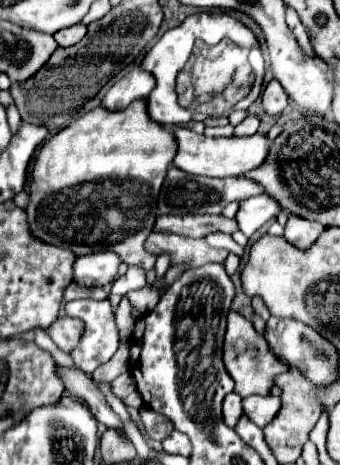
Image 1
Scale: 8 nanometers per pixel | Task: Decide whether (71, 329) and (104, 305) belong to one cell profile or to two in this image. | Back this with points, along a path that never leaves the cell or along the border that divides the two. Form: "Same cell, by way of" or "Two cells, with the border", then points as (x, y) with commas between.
Two cells, with the border (67, 315), (82, 321), (85, 325), (81, 341), (77, 344), (77, 347), (74, 347), (73, 353), (70, 355)

